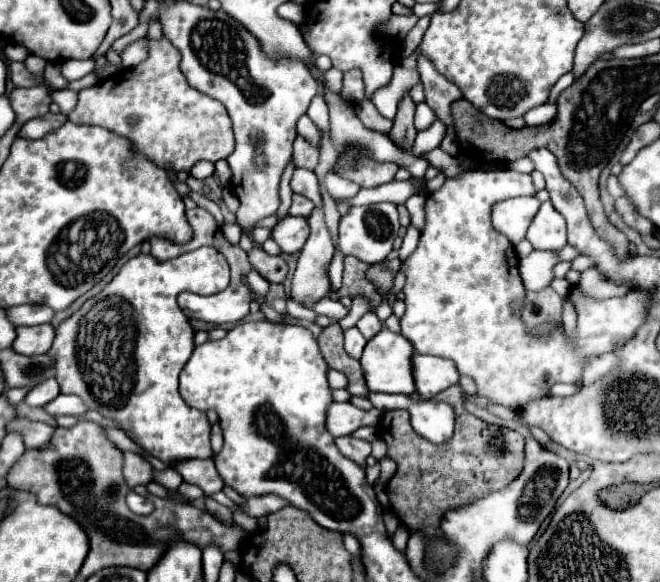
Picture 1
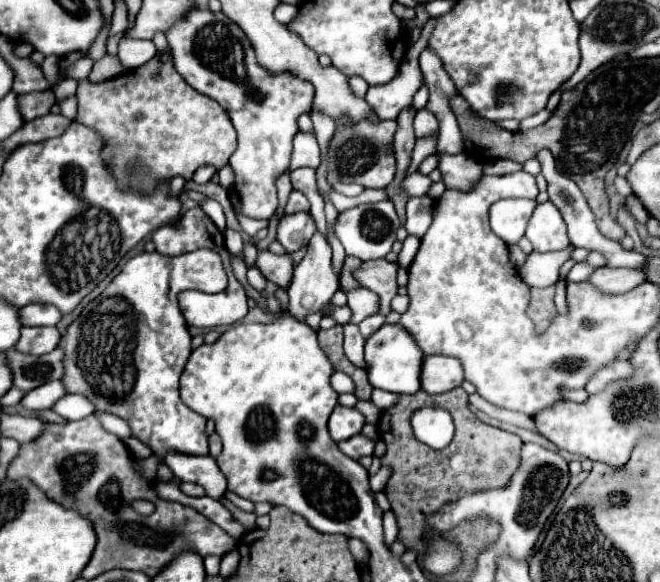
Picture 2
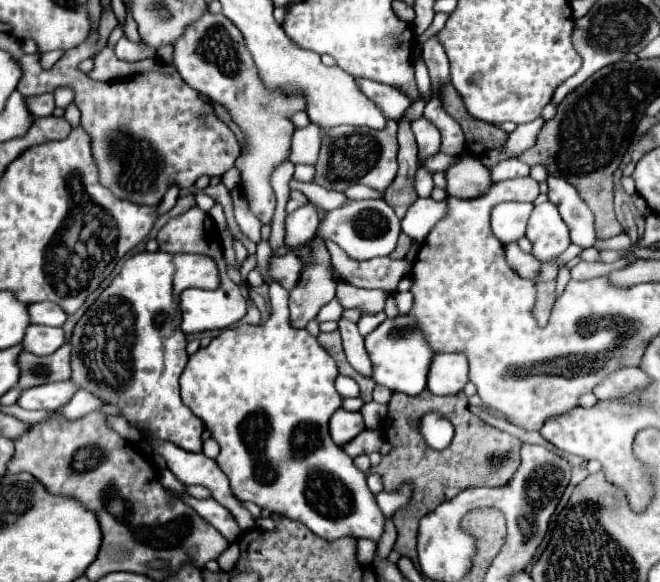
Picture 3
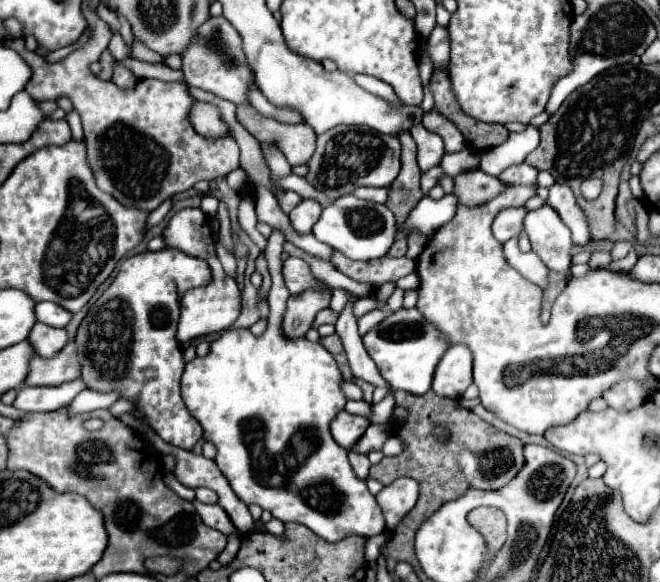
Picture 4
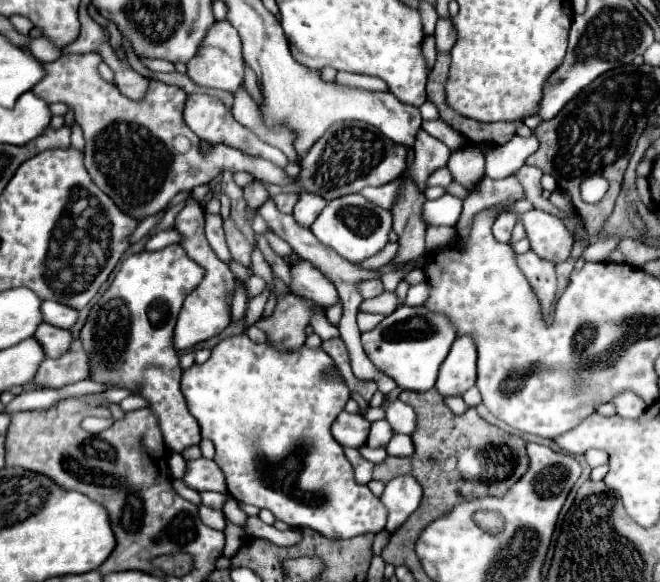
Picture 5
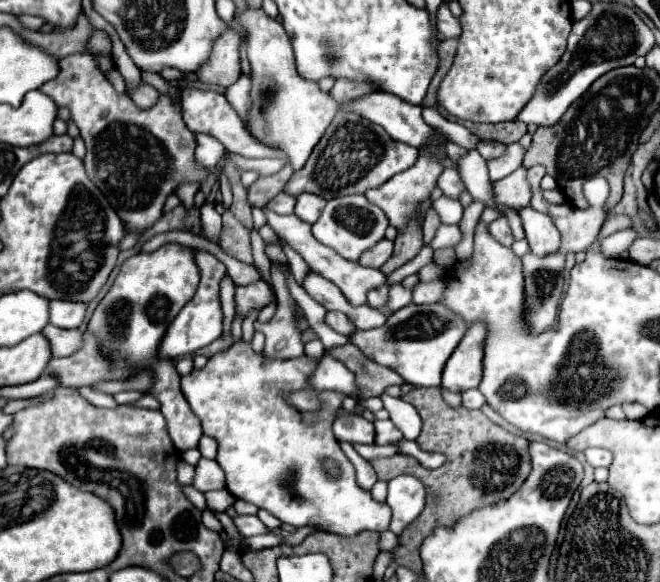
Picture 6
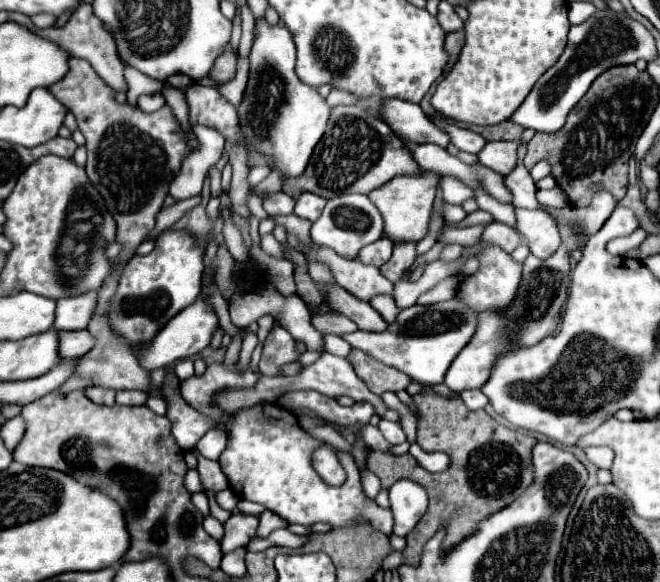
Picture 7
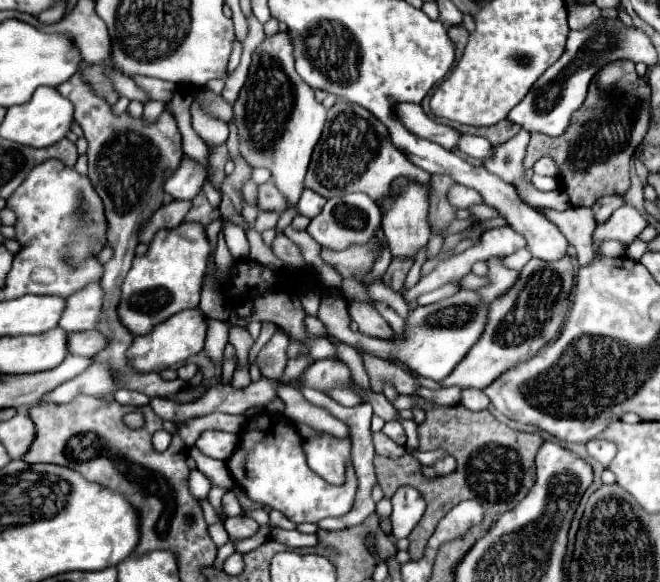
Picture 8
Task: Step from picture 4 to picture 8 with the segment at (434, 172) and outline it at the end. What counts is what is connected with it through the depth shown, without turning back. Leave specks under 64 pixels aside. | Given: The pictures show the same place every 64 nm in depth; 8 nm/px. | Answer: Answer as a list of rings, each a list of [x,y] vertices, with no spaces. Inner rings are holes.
[[[454,184],[448,192],[448,200],[450,204],[454,204],[456,208],[470,208],[474,204],[482,204],[482,196],[472,190],[472,188],[466,188],[466,186],[460,186],[460,184]]]

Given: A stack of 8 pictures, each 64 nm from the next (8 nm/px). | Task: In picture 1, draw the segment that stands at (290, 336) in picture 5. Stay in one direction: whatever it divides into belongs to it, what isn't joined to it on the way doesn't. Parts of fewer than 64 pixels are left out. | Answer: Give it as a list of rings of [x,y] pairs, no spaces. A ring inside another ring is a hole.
[[[314,210],[308,218],[310,222],[310,236],[308,242],[304,244],[304,248],[300,250],[300,258],[298,258],[296,272],[292,276],[292,290],[290,290],[290,298],[296,300],[298,304],[312,308],[318,300],[322,300],[324,296],[328,296],[332,292],[330,288],[330,278],[328,278],[328,264],[332,260],[334,254],[334,246],[330,240],[330,232],[324,224],[324,210]]]

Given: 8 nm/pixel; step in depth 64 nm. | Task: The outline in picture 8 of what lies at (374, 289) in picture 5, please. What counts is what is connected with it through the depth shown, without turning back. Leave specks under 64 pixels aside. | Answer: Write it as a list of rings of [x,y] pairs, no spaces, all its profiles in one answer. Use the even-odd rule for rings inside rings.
[[[374,301],[373,306],[380,313],[380,315],[389,323],[396,336],[400,336],[400,338],[402,338],[405,327],[404,320],[400,318],[400,316],[398,316],[398,314],[396,314],[394,310],[388,308],[388,306],[386,306],[382,302]]]

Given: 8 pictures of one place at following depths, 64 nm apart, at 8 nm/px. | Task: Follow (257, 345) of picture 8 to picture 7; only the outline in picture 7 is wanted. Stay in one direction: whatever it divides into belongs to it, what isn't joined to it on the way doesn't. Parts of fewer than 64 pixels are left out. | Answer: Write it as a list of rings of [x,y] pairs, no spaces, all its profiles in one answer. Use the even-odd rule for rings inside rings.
[[[267,315],[260,318],[257,321],[257,323],[258,323],[257,331],[258,341],[263,344],[269,334],[269,331],[272,329],[274,325],[274,320],[271,316]]]

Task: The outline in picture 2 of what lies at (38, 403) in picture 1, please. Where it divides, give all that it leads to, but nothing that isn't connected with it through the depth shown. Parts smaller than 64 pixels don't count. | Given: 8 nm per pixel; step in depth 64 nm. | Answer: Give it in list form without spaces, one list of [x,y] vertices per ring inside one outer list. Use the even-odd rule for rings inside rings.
[[[52,380],[52,382],[38,386],[36,390],[26,392],[20,404],[28,410],[46,410],[46,408],[52,408],[66,394],[68,394],[66,386],[60,380]]]

